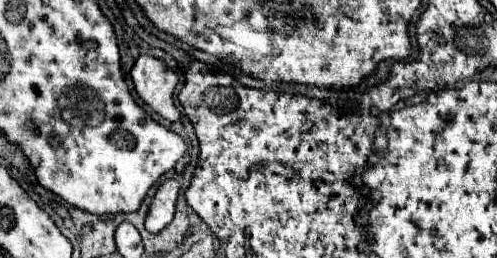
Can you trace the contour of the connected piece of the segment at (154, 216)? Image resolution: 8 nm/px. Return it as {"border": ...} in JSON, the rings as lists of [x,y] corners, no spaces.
{"border":[[[166,179],[158,187],[156,195],[152,197],[148,215],[146,215],[146,231],[158,233],[172,221],[178,191],[180,191],[180,183],[174,181],[174,179]]]}

